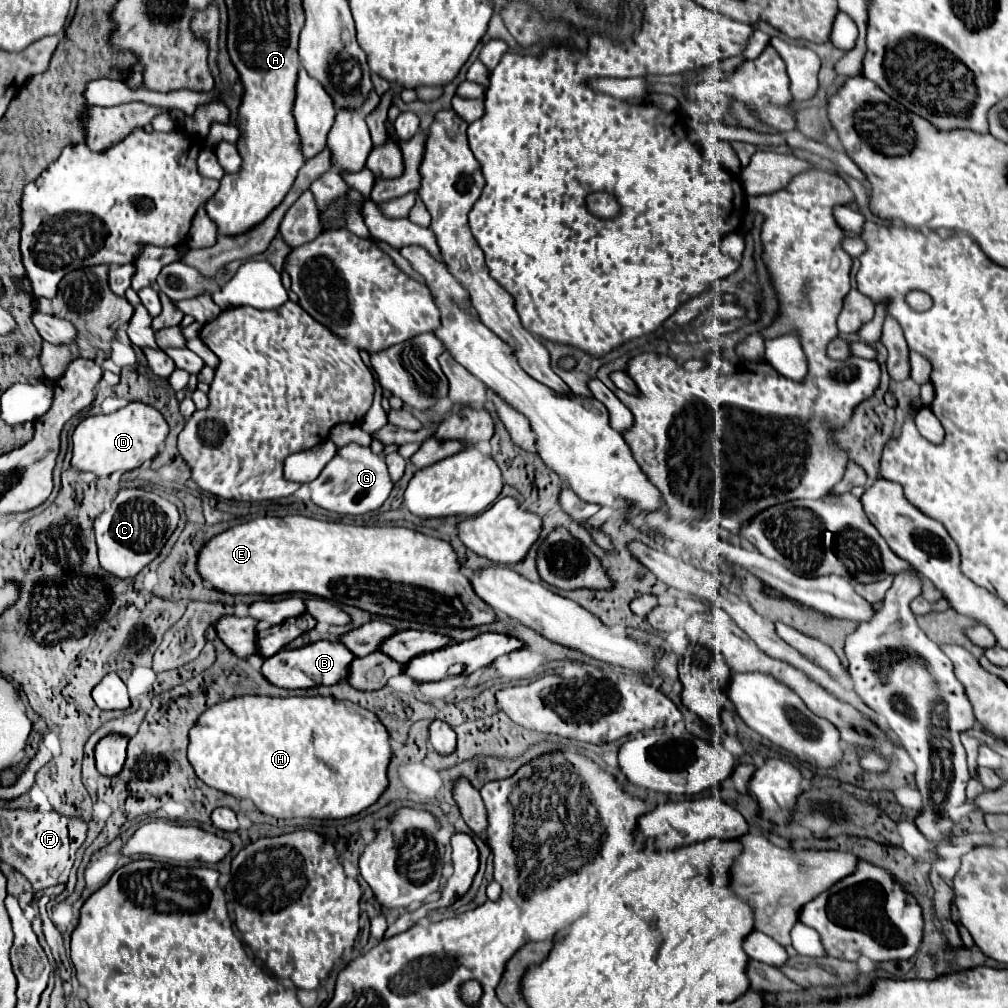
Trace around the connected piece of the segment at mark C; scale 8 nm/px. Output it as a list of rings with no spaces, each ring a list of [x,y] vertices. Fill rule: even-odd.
[[[121,489],[111,509],[101,513],[95,523],[95,539],[99,549],[99,563],[115,577],[135,577],[147,563],[151,563],[177,527],[179,511],[165,497],[143,489]]]

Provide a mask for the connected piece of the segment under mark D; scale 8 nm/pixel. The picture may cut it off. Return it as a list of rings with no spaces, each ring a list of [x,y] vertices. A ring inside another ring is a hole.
[[[129,403],[111,415],[91,415],[73,431],[71,467],[77,471],[95,473],[97,477],[105,477],[115,471],[137,469],[147,459],[155,457],[159,445],[165,443],[167,433],[169,427],[163,415],[145,403]]]

